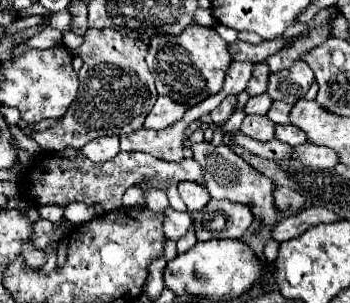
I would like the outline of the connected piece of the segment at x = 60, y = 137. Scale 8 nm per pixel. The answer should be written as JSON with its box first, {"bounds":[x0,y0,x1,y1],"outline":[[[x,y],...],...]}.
{"bounds":[33,29,157,151],"outline":[[[87,29],[77,55],[85,61],[79,71],[79,93],[87,97],[87,107],[73,103],[57,123],[45,131],[35,131],[33,139],[45,151],[63,151],[65,147],[81,149],[85,143],[103,135],[127,135],[143,129],[147,113],[157,101],[155,79],[145,63],[147,45],[125,37],[113,29]]]}

